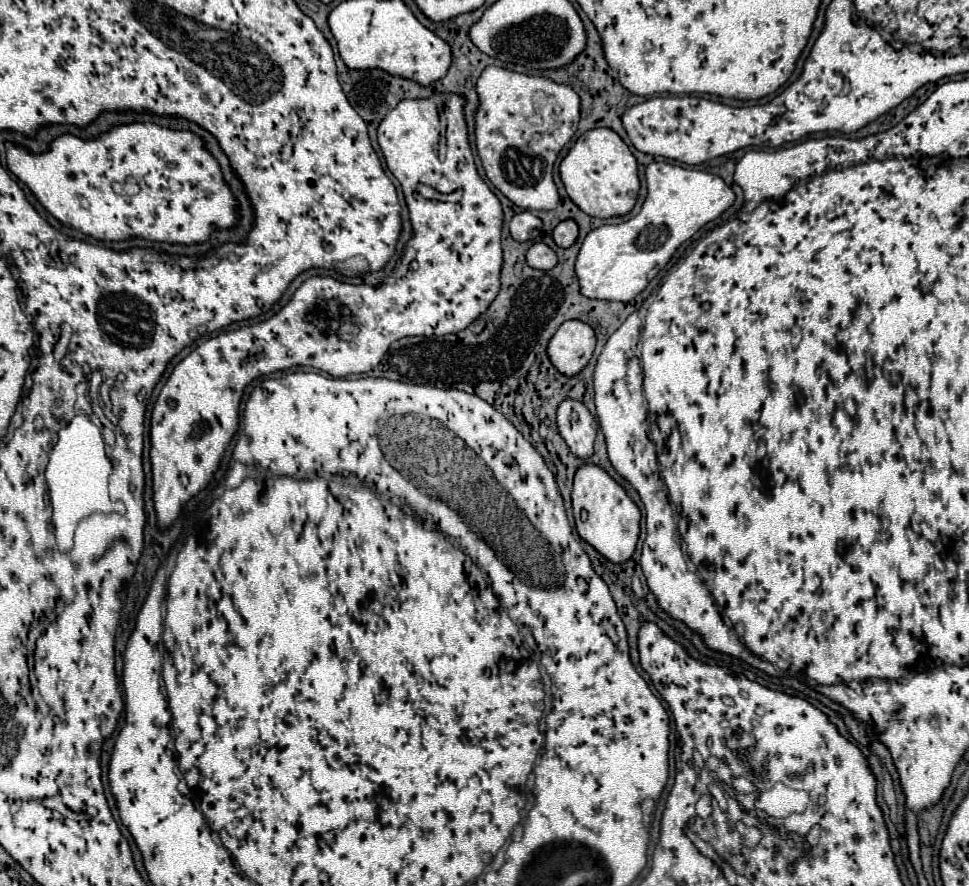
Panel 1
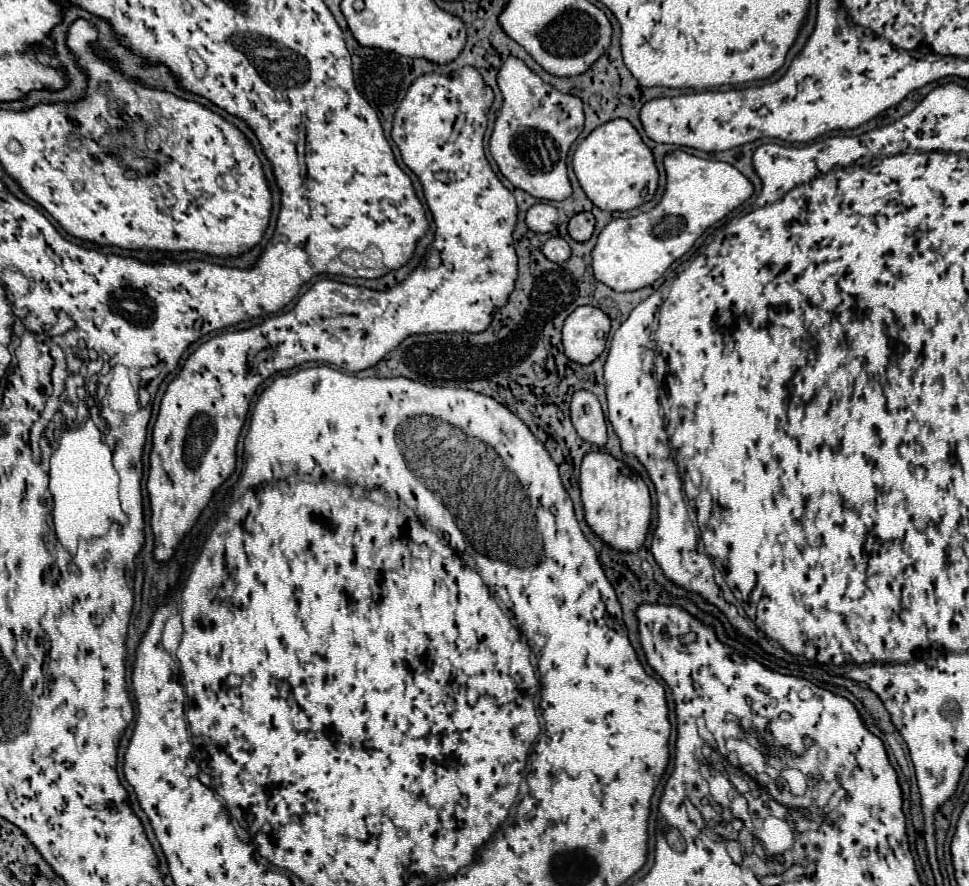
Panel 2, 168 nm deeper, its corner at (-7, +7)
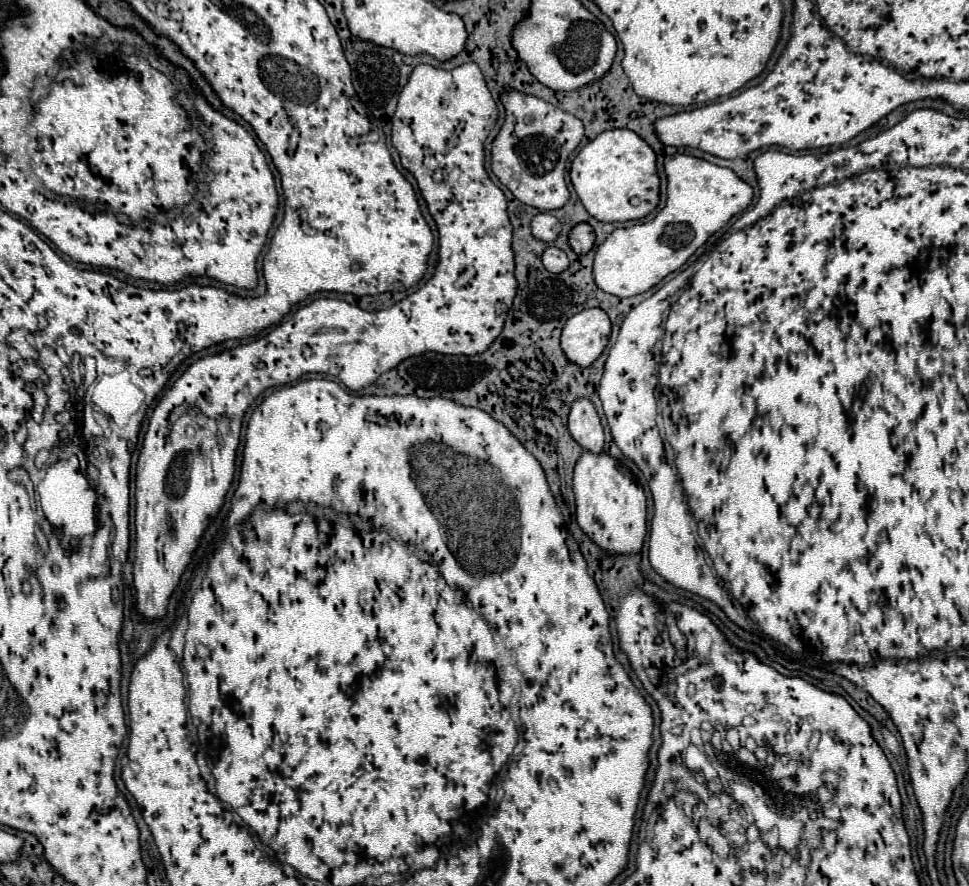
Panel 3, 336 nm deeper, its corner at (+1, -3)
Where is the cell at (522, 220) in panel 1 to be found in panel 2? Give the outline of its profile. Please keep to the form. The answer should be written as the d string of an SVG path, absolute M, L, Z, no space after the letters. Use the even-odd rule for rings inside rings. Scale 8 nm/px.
M537 203L527 211L527 225L537 233L551 233L557 227L559 213L549 203Z

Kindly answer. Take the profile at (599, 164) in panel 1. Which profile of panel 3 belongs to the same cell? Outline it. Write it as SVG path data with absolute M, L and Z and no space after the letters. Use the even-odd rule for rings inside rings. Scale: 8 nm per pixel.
M611 129L589 141L571 163L571 183L591 217L597 221L629 221L651 213L659 203L657 157L651 147L629 129Z

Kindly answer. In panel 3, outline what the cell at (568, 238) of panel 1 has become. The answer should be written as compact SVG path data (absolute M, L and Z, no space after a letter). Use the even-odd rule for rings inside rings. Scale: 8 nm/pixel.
M579 223L569 233L569 245L579 255L587 253L593 247L593 241L595 241L595 233L589 223Z

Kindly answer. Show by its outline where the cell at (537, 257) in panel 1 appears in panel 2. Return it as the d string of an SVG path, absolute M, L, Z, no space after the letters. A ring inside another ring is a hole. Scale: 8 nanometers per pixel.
M551 237L545 245L543 245L543 253L545 257L549 257L549 261L553 263L563 263L571 257L571 247L567 245L565 239L561 237Z

